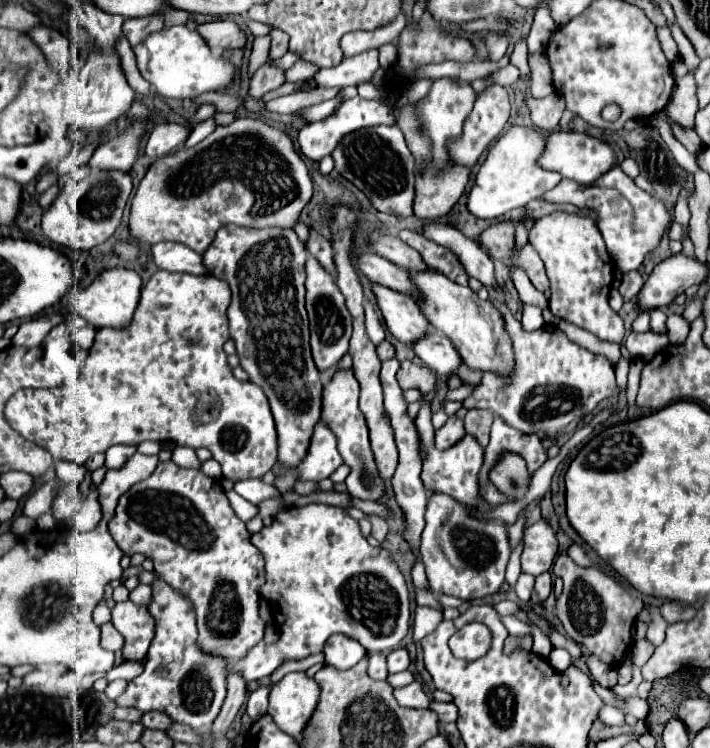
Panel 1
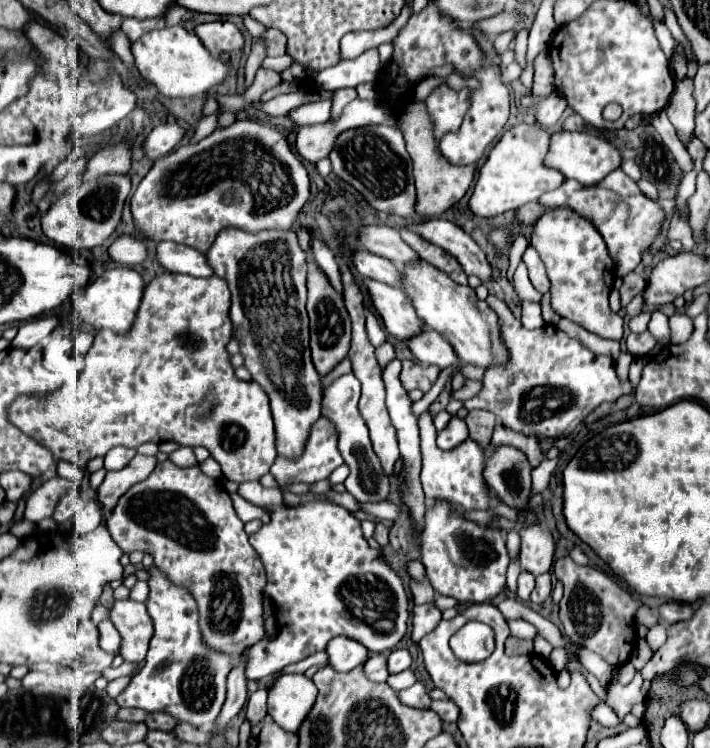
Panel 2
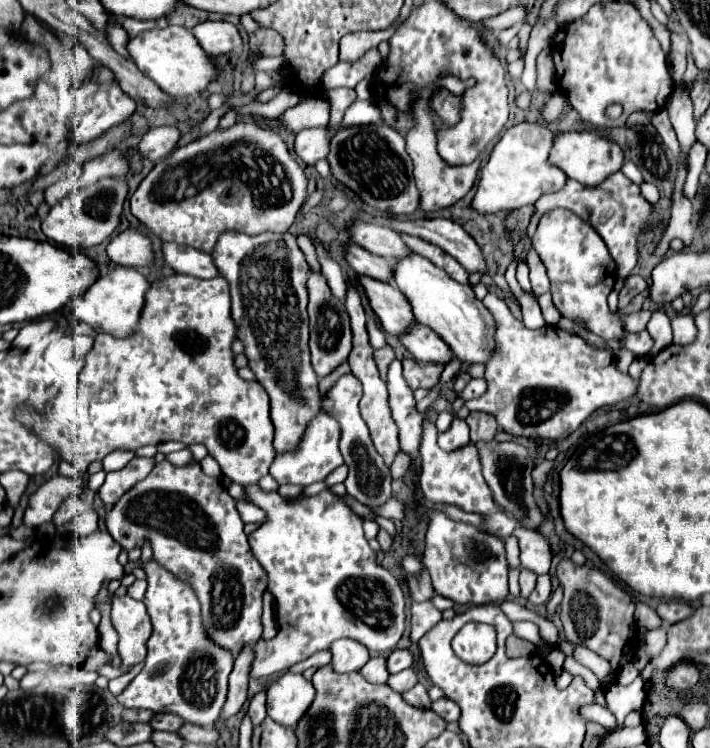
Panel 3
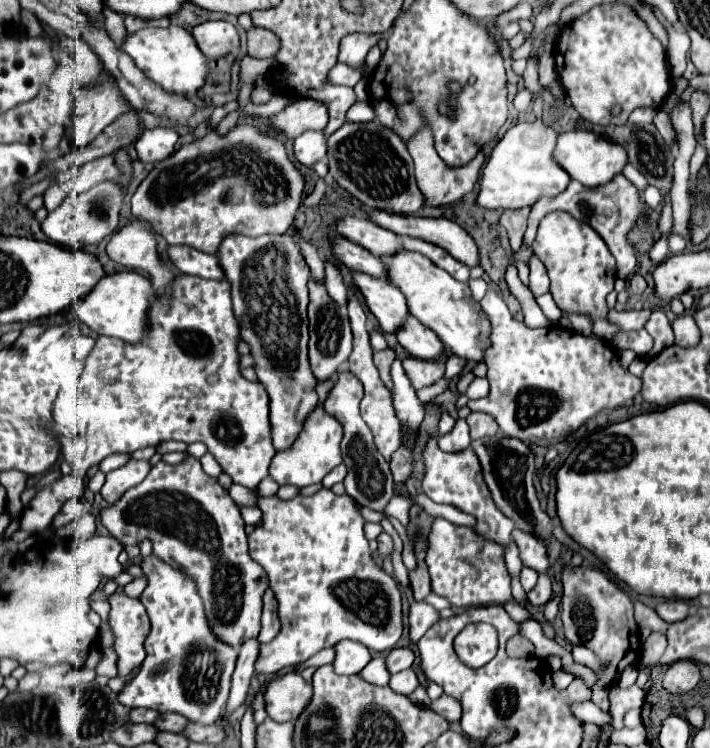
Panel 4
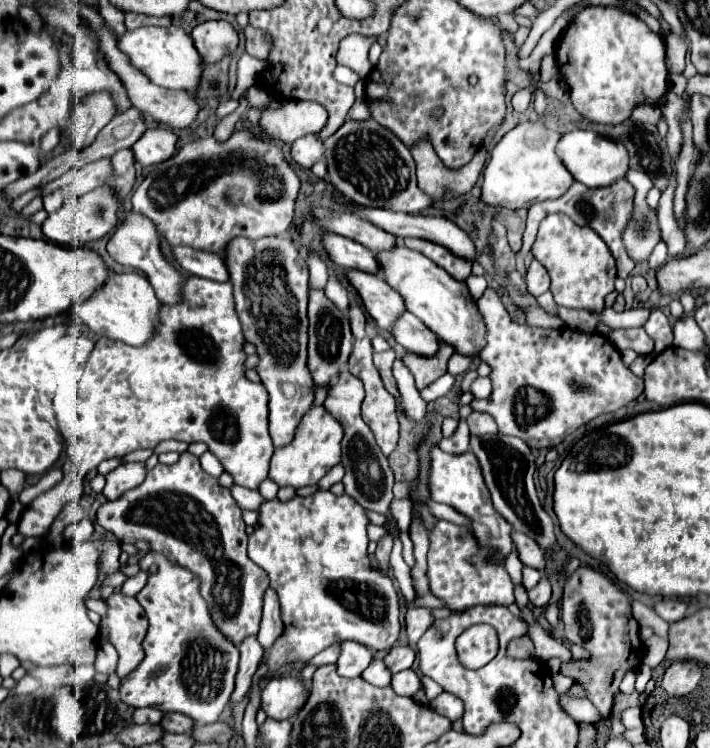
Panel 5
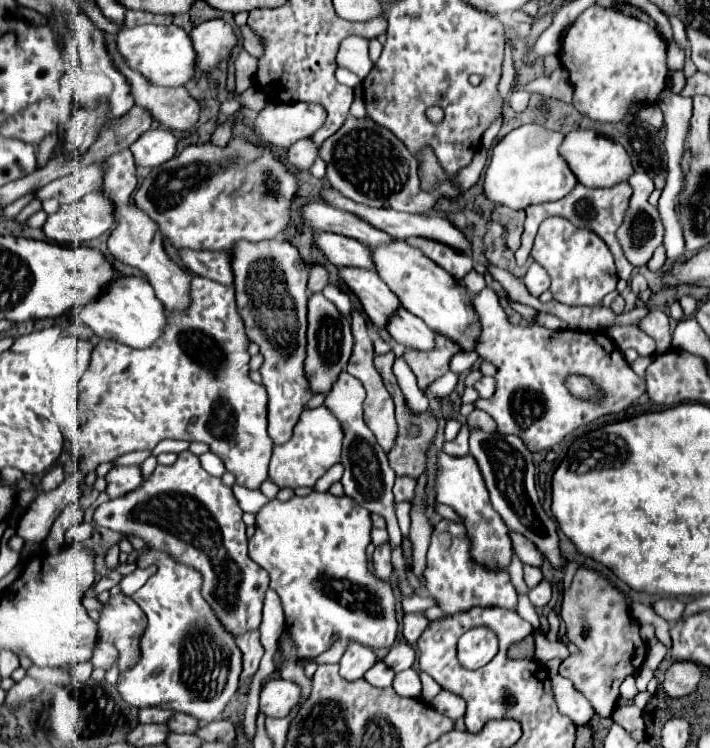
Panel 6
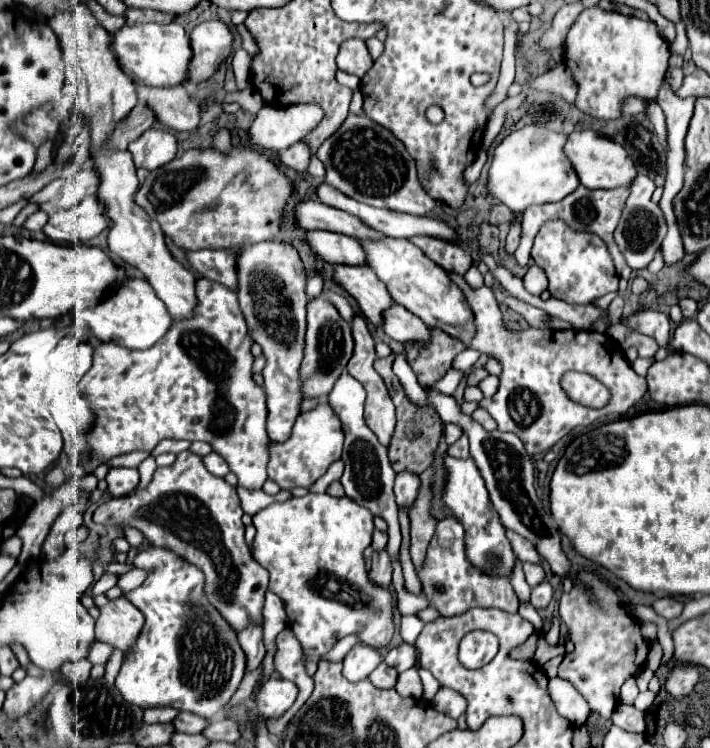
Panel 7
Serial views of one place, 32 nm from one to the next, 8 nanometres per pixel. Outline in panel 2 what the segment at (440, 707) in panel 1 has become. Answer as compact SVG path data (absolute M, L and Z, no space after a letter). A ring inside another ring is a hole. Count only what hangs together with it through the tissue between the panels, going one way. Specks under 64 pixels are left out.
M436 700L436 702L432 702L430 708L436 710L444 722L456 722L458 714L460 714L458 706L452 700Z

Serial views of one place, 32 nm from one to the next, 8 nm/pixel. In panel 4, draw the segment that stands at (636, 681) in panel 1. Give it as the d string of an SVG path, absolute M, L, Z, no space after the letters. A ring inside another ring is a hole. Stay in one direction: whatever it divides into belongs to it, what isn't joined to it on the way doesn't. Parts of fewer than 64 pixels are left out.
M632 686L630 690L622 690L622 688L614 688L612 696L610 696L610 714L612 716L612 728L620 730L624 728L622 718L624 714L634 708L634 706L642 707L644 704L644 690L640 690L638 686Z

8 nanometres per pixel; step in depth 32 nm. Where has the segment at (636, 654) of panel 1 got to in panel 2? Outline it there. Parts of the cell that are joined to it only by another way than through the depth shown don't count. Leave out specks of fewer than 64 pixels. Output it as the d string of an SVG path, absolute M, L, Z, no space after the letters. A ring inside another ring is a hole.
M640 640L638 646L636 646L636 652L634 652L634 656L632 656L630 662L636 666L636 670L640 670L640 668L650 660L650 658L652 658L652 652L650 652L646 640Z

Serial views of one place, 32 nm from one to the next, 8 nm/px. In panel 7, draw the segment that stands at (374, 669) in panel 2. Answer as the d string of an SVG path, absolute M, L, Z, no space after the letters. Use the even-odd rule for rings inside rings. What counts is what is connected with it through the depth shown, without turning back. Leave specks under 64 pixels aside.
M380 664L380 668L376 668L376 672L372 672L370 682L376 684L378 688L394 688L398 682L398 670L388 664Z

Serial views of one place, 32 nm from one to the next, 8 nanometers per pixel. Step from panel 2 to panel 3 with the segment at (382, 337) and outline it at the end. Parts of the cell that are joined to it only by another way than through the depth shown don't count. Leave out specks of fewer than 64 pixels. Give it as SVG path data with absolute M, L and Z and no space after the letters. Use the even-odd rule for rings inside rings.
M370 320L370 322L368 322L368 334L370 334L370 344L372 344L372 348L374 348L374 350L378 350L378 348L384 348L384 346L386 346L384 332L382 332L382 328L380 328L380 326L376 326L376 322L374 322L374 320Z

